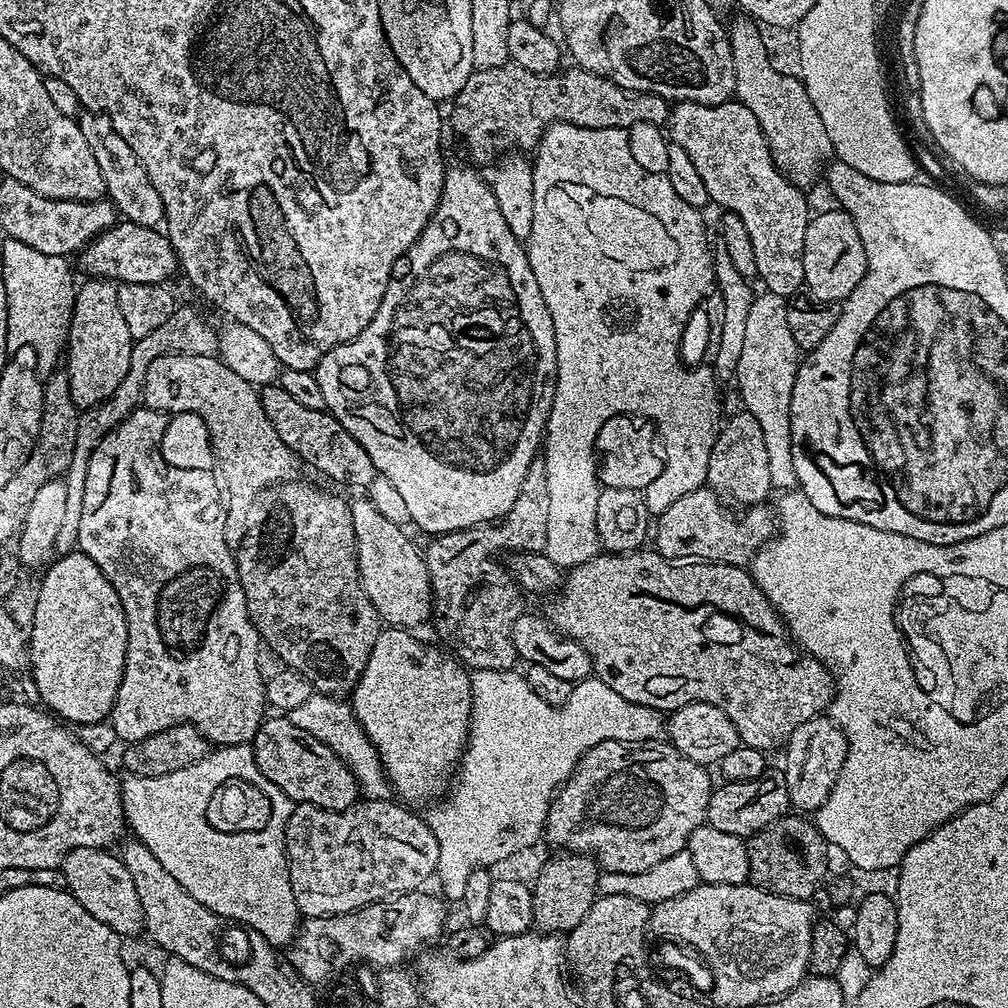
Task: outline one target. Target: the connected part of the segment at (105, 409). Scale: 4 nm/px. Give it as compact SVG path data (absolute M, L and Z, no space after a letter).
M177 306L174 314L170 314L170 319L164 325L157 326L151 334L146 334L146 338L133 343L130 350L130 370L126 370L126 374L122 377L122 382L118 382L118 390L114 390L114 394L110 394L110 398L106 398L101 404L96 404L93 408L85 408L80 412L74 458L70 462L66 475L63 477L68 493L66 494L66 515L61 528L58 530L58 540L54 549L57 557L65 556L67 552L71 552L77 547L78 522L82 519L82 490L86 486L86 466L88 465L90 454L94 450L96 443L110 429L115 428L116 425L125 420L133 410L141 407L148 367L159 356L169 354L216 356L219 346L220 338L217 325L212 325L196 308Z

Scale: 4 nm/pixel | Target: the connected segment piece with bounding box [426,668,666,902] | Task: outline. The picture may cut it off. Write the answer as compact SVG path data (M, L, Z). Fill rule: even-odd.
M482 668L475 669L471 673L472 680L472 716L469 722L468 740L464 747L463 757L460 760L458 767L454 772L454 780L456 778L456 789L452 792L452 800L448 800L445 804L436 802L431 805L426 812L426 819L430 830L434 834L434 838L438 838L438 866L436 867L435 879L440 880L439 891L443 893L449 901L460 902L464 897L466 890L466 882L469 875L480 869L491 869L492 864L500 864L503 860L511 858L515 852L520 852L523 848L528 848L537 839L538 841L544 835L544 823L548 817L548 811L552 805L552 798L556 795L561 784L567 782L570 774L576 768L580 757L587 754L591 748L598 746L598 742L606 742L607 740L617 740L618 742L638 742L643 744L645 742L652 742L657 739L656 736L665 731L666 720L661 713L650 706L642 706L634 702L626 702L626 698L622 698L622 694L614 694L614 690L610 690L610 686L606 686L606 682L589 678L587 680L579 681L573 687L570 698L560 708L550 706L546 702L542 702L542 698L538 698L538 694L534 694L534 690L530 690L530 686L524 681L523 675L516 670L505 670L499 672L498 670L484 670Z

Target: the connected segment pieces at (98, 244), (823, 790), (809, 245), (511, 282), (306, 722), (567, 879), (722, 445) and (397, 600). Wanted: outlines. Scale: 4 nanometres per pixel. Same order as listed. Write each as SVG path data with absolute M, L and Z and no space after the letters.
M117 222L110 230L91 240L79 253L82 267L92 278L103 278L120 284L164 284L175 272L178 261L174 246L160 228L147 228L127 222Z
M821 714L810 718L810 722L802 722L802 726L790 734L783 753L782 771L786 778L789 805L797 813L815 814L826 798L830 798L830 790L834 790L838 782L838 774L842 770L842 762L846 762L847 753L848 743L842 730L827 715Z
M843 210L820 212L811 217L806 226L806 246L802 254L804 282L814 298L829 302L843 302L862 282L868 269L866 250L858 234L858 226Z
M449 167L445 171L442 198L430 222L414 246L410 246L398 271L388 281L386 294L378 306L378 314L374 314L370 326L366 326L362 334L350 342L331 348L314 369L318 386L322 386L322 398L326 398L327 411L338 422L342 422L342 426L346 426L346 430L350 430L358 442L362 442L362 450L370 454L370 462L374 462L377 473L390 478L390 483L406 501L412 524L427 534L462 532L475 524L499 521L508 513L510 506L514 506L514 498L518 498L526 470L530 470L532 461L537 459L541 451L552 399L556 393L556 339L550 310L546 310L542 290L538 290L538 278L534 278L534 270L530 270L525 245L516 240L514 234L510 234L510 226L506 226L506 221L498 211L498 202L494 202L491 184L481 173L479 176L475 172L475 167L472 168Z
M314 694L306 698L306 702L299 704L294 711L287 713L287 718L294 722L294 726L306 730L306 734L314 734L318 742L330 746L330 750L334 750L334 754L338 754L338 758L346 762L346 766L354 774L356 785L367 799L389 799L390 785L385 776L384 764L362 725L356 720L351 703L334 696Z
M561 851L553 860L548 860L536 876L532 889L532 923L541 934L567 934L586 918L590 906L597 898L596 887L601 867L582 852Z
M737 410L729 420L727 417L721 423L714 450L710 450L707 487L725 501L733 500L739 506L764 504L767 496L773 495L766 441L762 439L762 429L758 427L758 418L754 418L754 414Z
M367 498L352 500L352 525L356 535L356 561L360 571L360 581L381 621L388 626L399 626L407 630L416 627L432 614L432 587L430 574L421 549L412 545L405 529L389 522L374 510Z

